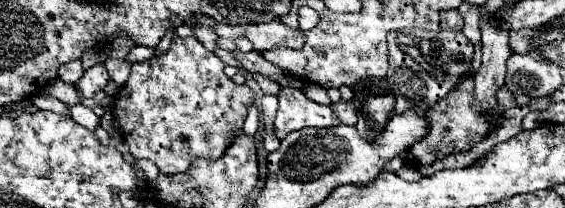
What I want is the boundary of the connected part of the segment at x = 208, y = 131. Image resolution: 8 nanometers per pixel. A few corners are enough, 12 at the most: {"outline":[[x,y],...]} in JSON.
{"outline":[[192,36],[132,66],[112,114],[134,158],[220,158],[254,92]]}

